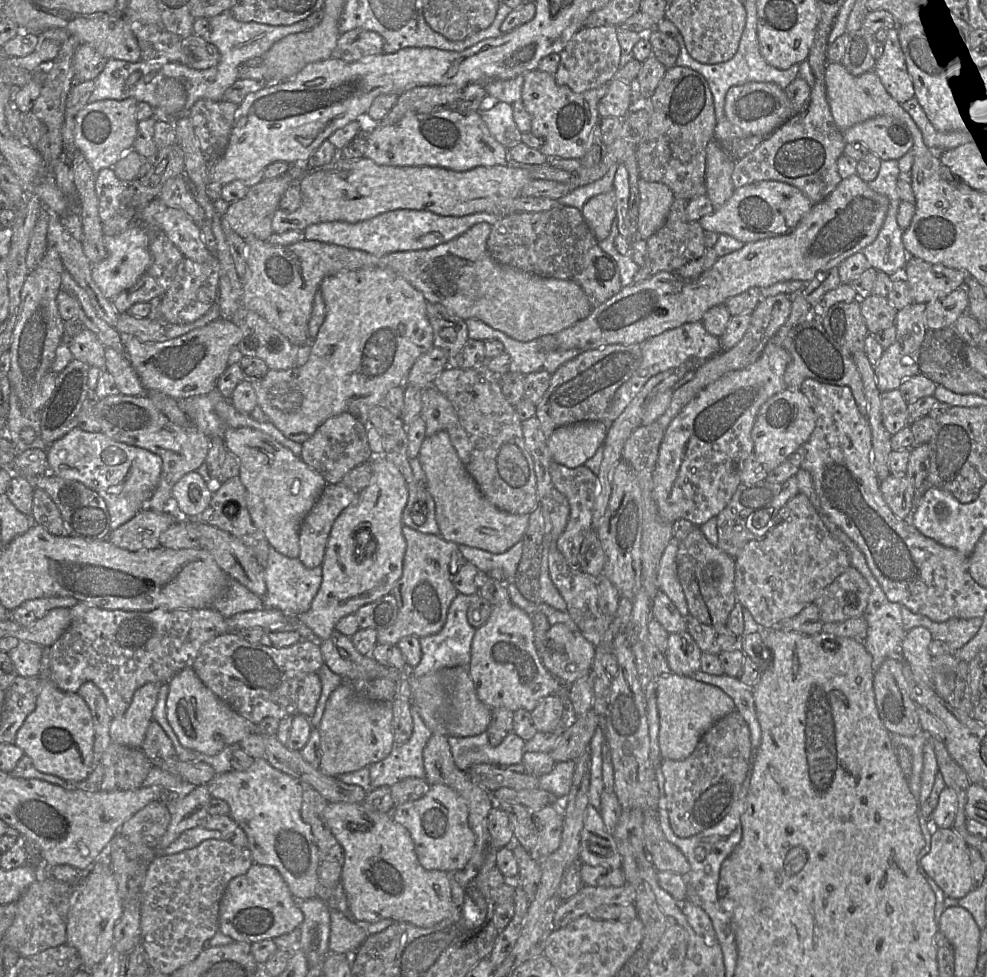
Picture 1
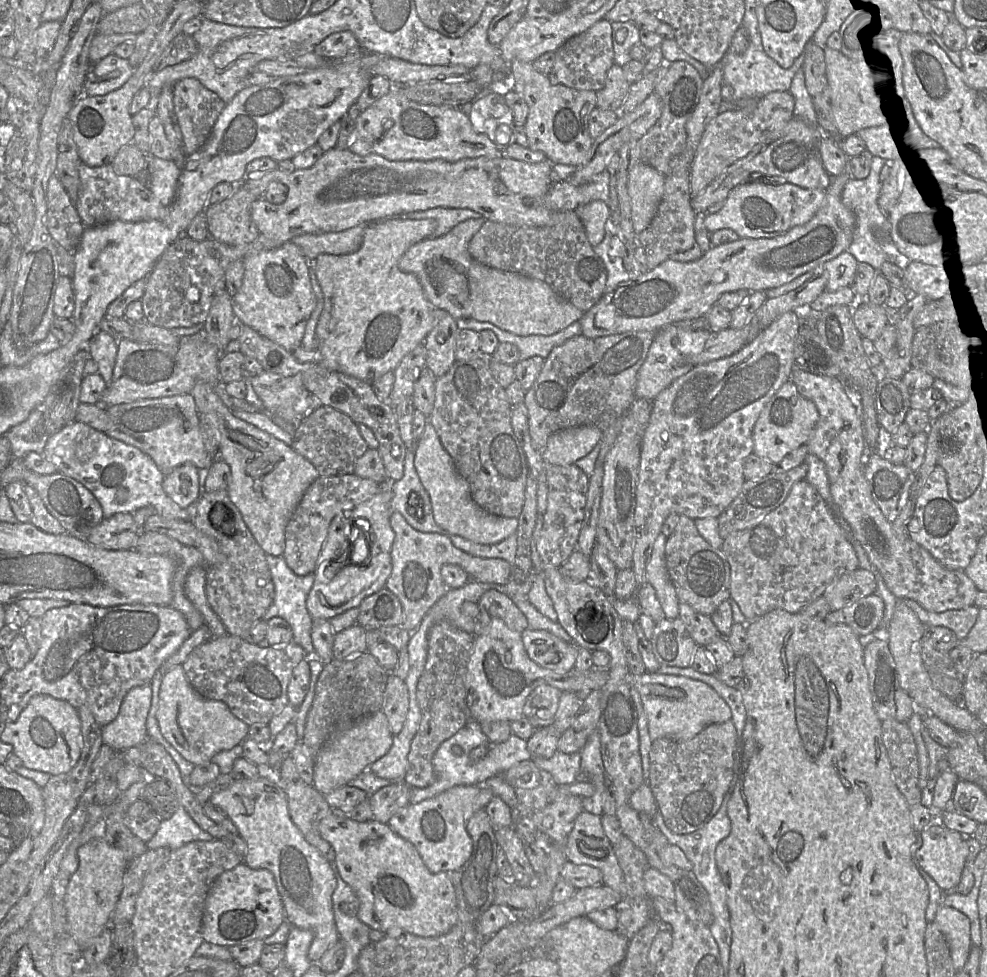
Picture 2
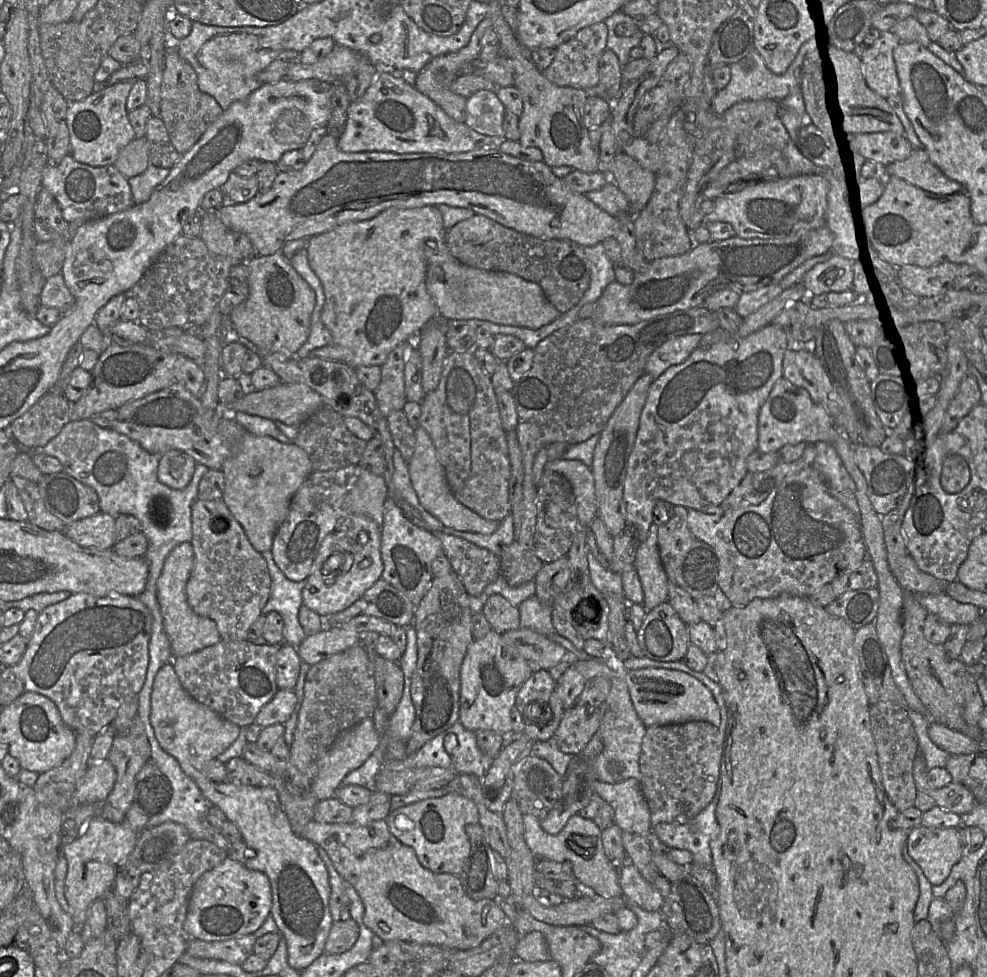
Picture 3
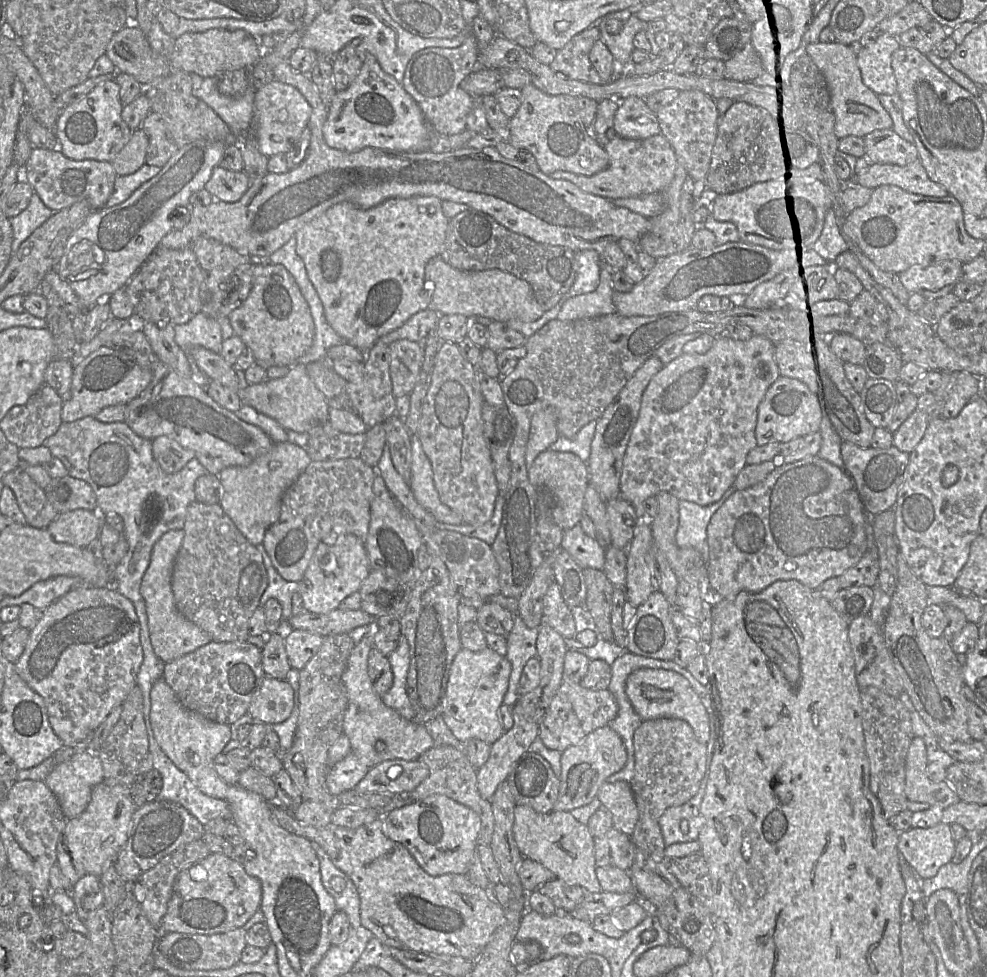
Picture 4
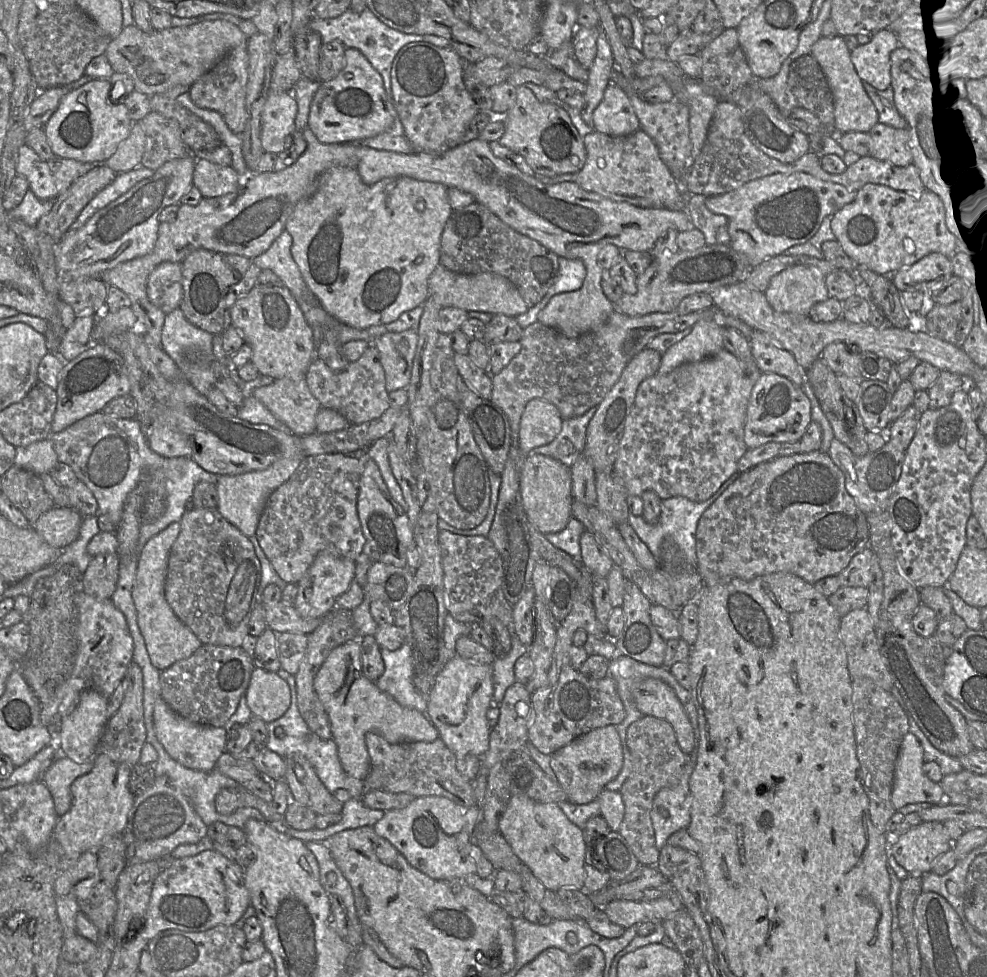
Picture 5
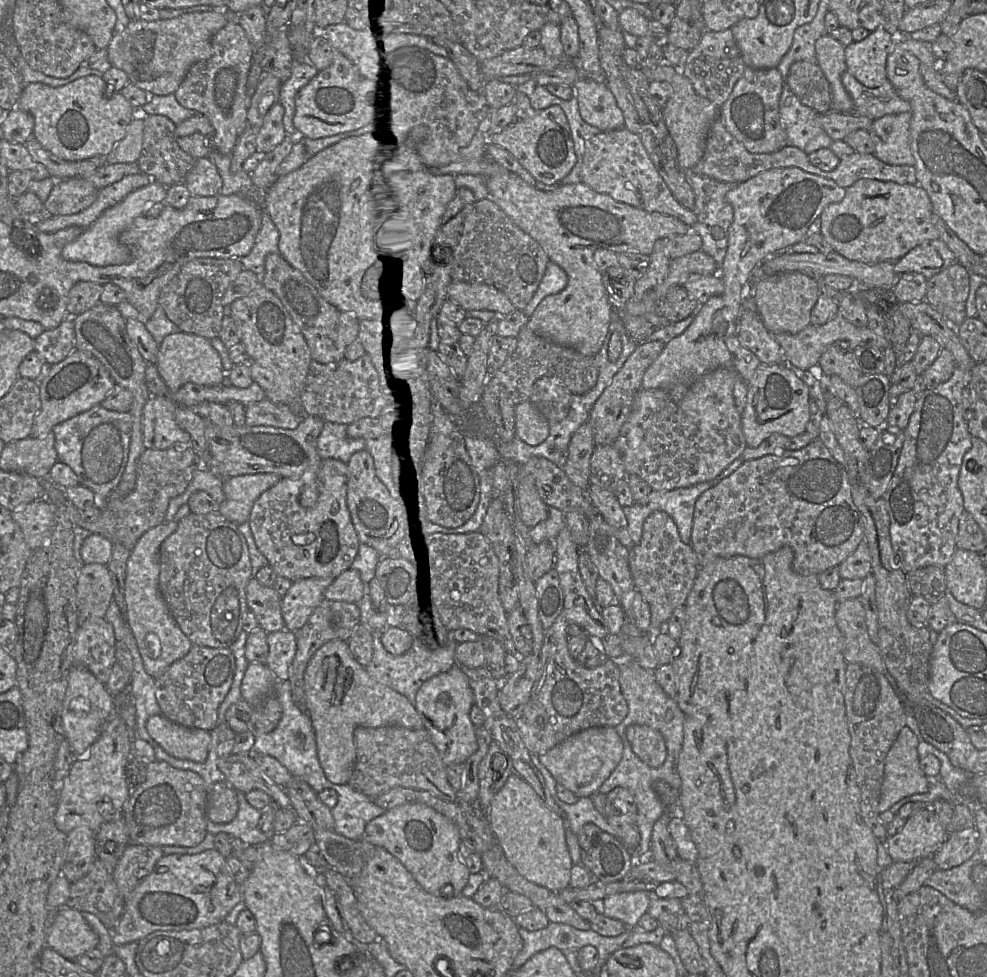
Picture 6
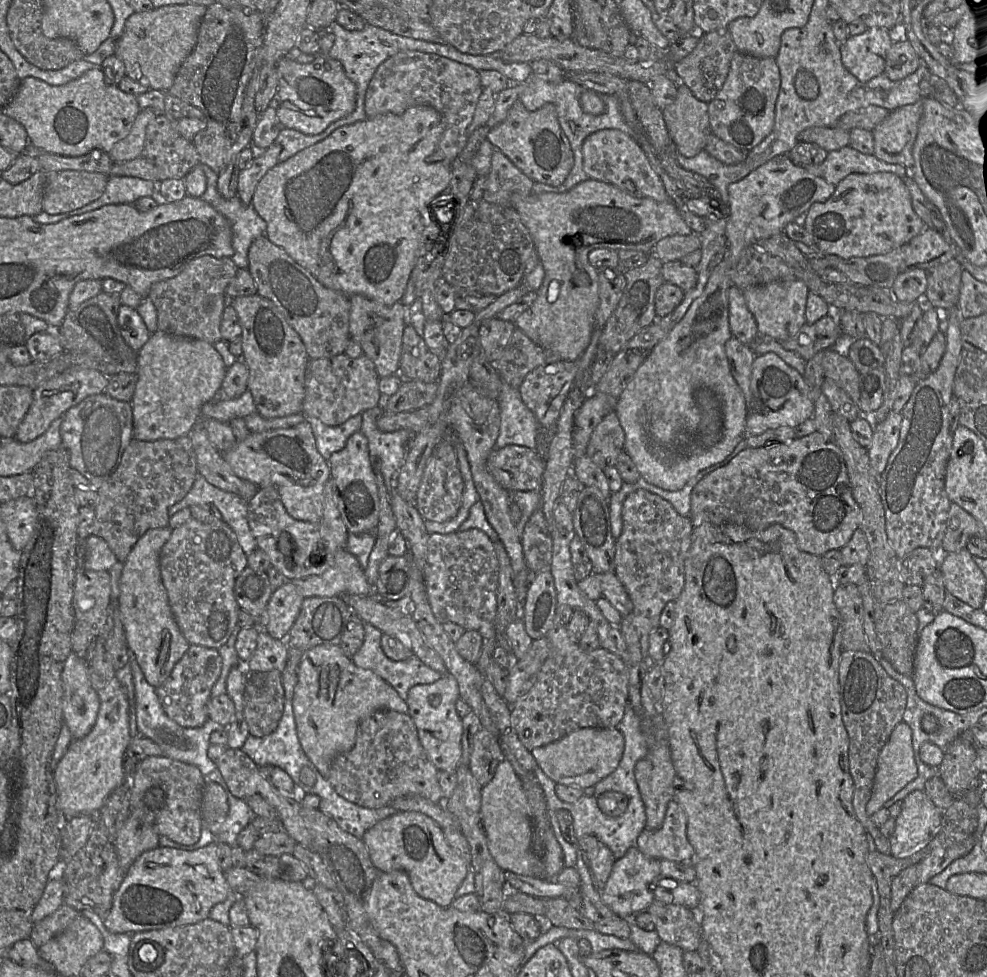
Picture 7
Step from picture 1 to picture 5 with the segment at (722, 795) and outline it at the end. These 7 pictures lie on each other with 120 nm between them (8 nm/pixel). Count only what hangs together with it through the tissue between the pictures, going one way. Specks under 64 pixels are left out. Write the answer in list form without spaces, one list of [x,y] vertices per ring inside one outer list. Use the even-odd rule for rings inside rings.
[[[643,716],[633,722],[627,729],[626,739],[634,770],[619,790],[625,813],[618,833],[629,844],[640,865],[656,867],[660,850],[655,844],[651,820],[653,800],[662,788],[673,787],[679,783],[688,755],[679,747],[672,725],[655,716]]]

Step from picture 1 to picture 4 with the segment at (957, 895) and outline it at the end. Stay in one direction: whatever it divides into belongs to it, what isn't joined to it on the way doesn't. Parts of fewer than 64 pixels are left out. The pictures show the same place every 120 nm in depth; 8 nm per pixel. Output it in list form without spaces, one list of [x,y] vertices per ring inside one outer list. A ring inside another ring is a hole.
[[[939,823],[931,828],[910,828],[901,832],[898,841],[898,851],[905,861],[922,879],[934,877],[939,869],[951,862],[956,848],[949,824]]]

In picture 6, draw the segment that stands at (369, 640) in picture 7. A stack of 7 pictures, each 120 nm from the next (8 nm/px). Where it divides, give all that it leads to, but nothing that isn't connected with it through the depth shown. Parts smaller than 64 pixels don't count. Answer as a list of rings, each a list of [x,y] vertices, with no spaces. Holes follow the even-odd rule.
[[[372,631],[372,635],[373,657],[365,667],[366,672],[375,681],[406,697],[413,706],[415,705],[416,693],[424,682],[456,665],[455,650],[459,643],[455,641],[453,636],[448,640],[438,640],[432,636],[429,637],[429,643],[412,641],[410,648],[404,654],[395,656],[383,647],[380,639],[381,631]]]

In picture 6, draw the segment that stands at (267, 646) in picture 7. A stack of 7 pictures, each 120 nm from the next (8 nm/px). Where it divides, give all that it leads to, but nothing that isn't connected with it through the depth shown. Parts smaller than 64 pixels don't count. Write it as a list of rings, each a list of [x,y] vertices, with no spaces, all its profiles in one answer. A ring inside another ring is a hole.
[[[287,630],[268,633],[267,643],[269,653],[266,666],[274,673],[278,681],[288,680],[297,650],[295,633]]]

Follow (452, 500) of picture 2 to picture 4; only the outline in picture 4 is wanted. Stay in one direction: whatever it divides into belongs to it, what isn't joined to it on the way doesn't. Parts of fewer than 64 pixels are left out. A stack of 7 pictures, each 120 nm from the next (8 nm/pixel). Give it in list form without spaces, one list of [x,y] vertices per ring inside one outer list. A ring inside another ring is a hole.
[[[411,433],[411,481],[410,488],[416,501],[434,518],[445,524],[464,524],[462,517],[443,504],[435,488],[432,465],[423,451],[419,438]]]

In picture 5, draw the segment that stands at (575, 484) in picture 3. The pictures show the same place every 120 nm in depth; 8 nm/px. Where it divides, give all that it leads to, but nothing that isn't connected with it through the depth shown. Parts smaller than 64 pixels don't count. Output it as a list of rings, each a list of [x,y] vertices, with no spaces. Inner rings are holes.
[[[528,454],[520,471],[523,506],[532,525],[541,533],[562,531],[572,517],[571,469],[561,461],[542,454]]]

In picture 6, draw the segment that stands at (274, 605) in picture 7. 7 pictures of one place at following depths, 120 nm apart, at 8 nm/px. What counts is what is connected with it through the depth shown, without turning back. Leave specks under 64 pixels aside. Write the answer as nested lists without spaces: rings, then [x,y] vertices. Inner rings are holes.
[[[305,578],[293,582],[281,600],[285,630],[297,631],[325,599],[324,593],[335,578]]]

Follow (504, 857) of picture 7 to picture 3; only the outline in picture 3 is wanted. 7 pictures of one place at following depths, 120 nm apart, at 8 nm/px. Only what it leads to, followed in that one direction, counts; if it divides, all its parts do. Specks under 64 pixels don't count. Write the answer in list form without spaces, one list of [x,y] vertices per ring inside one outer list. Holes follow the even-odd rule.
[[[523,814],[523,825],[525,841],[537,859],[570,864],[576,883],[584,891],[602,897],[622,896],[618,880],[618,866],[605,855],[601,830],[593,819],[585,819],[575,814],[556,835],[546,833],[540,825],[540,819],[534,815]]]

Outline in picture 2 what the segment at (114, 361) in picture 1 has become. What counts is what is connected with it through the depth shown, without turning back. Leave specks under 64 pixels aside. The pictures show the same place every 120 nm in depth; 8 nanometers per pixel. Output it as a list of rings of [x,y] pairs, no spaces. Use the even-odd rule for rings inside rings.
[[[99,330],[86,346],[90,357],[98,365],[98,373],[107,385],[112,381],[113,368],[115,365],[118,341],[106,332]]]

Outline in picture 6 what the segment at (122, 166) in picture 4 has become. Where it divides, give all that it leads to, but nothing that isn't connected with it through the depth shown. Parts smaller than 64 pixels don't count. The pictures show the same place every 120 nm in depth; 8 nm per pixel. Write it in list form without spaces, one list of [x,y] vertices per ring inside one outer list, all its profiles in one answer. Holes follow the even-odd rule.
[[[136,113],[125,137],[106,156],[106,164],[137,163],[143,145],[145,118]]]

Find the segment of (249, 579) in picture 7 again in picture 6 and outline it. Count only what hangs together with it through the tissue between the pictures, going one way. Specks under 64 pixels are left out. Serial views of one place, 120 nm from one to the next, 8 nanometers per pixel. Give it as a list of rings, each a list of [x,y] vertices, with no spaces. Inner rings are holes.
[[[252,577],[246,586],[246,598],[249,610],[254,613],[260,628],[267,633],[285,630],[282,598],[274,588],[263,586]]]

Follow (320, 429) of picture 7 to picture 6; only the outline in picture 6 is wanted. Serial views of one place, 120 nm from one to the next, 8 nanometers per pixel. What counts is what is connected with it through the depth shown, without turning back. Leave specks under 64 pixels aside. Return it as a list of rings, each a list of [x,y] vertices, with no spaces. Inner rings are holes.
[[[324,422],[316,440],[316,449],[321,459],[334,458],[347,463],[357,451],[365,449],[365,439],[351,439],[346,433],[347,425]]]

